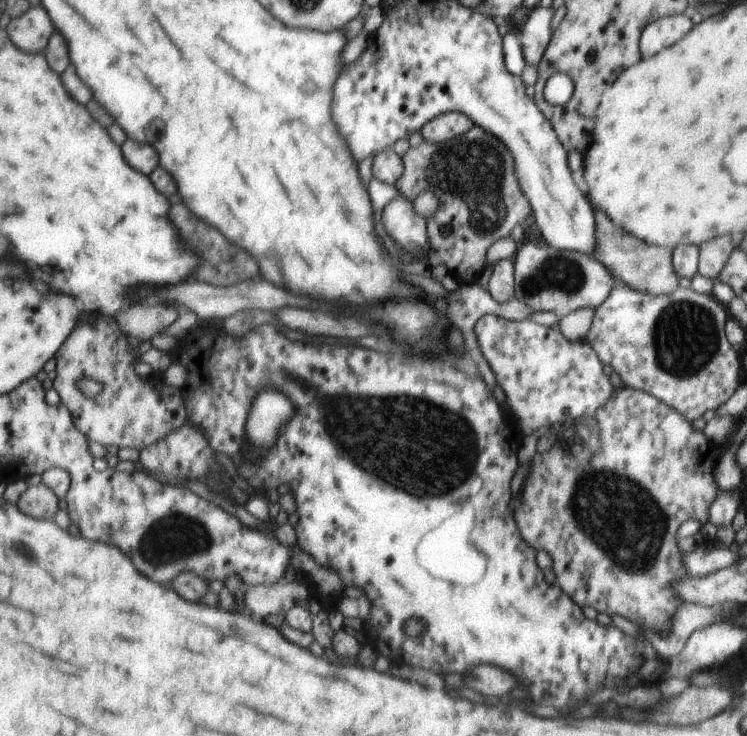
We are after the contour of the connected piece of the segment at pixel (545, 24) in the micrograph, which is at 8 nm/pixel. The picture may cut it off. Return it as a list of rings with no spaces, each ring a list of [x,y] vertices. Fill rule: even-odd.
[[[540,5],[528,12],[528,20],[518,34],[522,54],[528,66],[537,66],[543,60],[542,54],[550,42],[550,18],[555,12],[552,6],[544,8]]]

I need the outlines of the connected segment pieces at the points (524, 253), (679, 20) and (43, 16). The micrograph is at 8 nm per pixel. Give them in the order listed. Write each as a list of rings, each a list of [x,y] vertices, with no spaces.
[[[536,240],[522,241],[513,257],[515,262],[515,297],[534,310],[554,312],[566,316],[582,308],[596,309],[602,305],[615,289],[618,281],[604,264],[584,252],[558,250],[544,242],[538,246]]]
[[[676,14],[674,16],[658,18],[642,32],[642,40],[639,46],[642,49],[643,58],[654,56],[661,50],[680,41],[693,29],[692,20],[686,16]]]
[[[44,6],[32,8],[28,14],[23,14],[10,20],[7,26],[10,40],[21,50],[28,52],[44,52],[56,26],[50,18],[50,12]]]

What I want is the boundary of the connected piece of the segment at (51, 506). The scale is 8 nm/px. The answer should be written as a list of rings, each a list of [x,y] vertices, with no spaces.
[[[43,482],[38,486],[30,487],[18,503],[28,514],[44,520],[56,521],[60,512],[60,498]]]

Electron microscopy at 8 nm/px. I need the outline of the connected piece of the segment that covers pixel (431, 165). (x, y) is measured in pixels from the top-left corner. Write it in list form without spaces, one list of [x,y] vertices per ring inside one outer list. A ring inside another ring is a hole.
[[[474,125],[470,132],[445,143],[424,141],[403,156],[403,176],[395,187],[404,197],[414,200],[421,192],[432,192],[438,198],[438,210],[426,218],[430,238],[428,266],[444,265],[460,284],[477,284],[488,250],[488,218],[490,238],[506,238],[514,226],[526,228],[531,204],[524,198],[515,162],[508,147]]]

